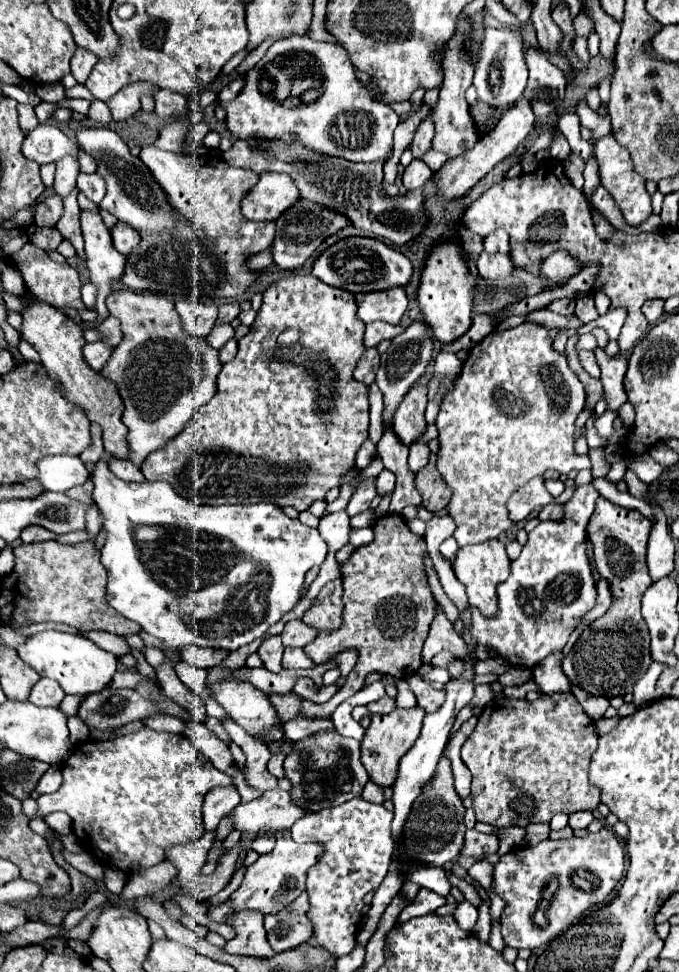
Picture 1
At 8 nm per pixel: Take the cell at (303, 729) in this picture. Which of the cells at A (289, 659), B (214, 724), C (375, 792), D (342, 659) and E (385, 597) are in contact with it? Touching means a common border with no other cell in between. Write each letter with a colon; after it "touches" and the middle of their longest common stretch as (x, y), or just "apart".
A: apart
B: apart
C: apart
D: apart
E: touches (314, 718)

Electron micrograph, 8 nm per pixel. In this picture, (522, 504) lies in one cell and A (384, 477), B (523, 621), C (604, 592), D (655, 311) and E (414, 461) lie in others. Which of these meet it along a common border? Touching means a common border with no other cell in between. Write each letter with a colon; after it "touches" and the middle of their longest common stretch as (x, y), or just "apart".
A: apart
B: touches (570, 497)
C: apart
D: apart
E: apart

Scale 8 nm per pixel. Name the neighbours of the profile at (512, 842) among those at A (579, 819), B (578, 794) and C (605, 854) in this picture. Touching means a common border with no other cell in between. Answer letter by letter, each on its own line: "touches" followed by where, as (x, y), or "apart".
A: apart
B: touches (510, 825)
C: touches (511, 850)

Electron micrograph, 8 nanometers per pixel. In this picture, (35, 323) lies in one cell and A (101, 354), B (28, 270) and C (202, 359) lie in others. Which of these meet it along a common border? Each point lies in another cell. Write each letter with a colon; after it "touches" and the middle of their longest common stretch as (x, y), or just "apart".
A: touches (87, 360)
B: touches (48, 303)
C: touches (123, 410)

